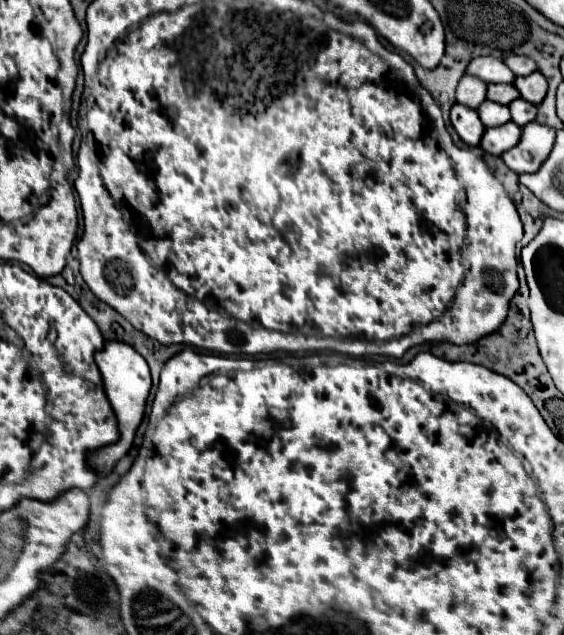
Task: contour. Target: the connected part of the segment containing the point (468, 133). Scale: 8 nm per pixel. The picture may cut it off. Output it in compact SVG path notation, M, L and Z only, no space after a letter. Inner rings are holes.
M455 103L451 107L451 125L455 127L455 131L459 133L459 137L463 139L463 143L467 145L479 145L479 139L485 131L479 115L475 109L467 109L461 107L459 103Z

